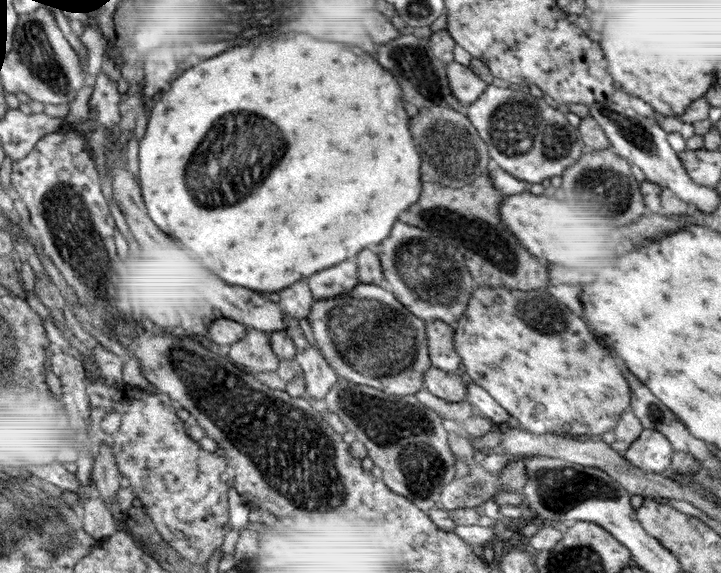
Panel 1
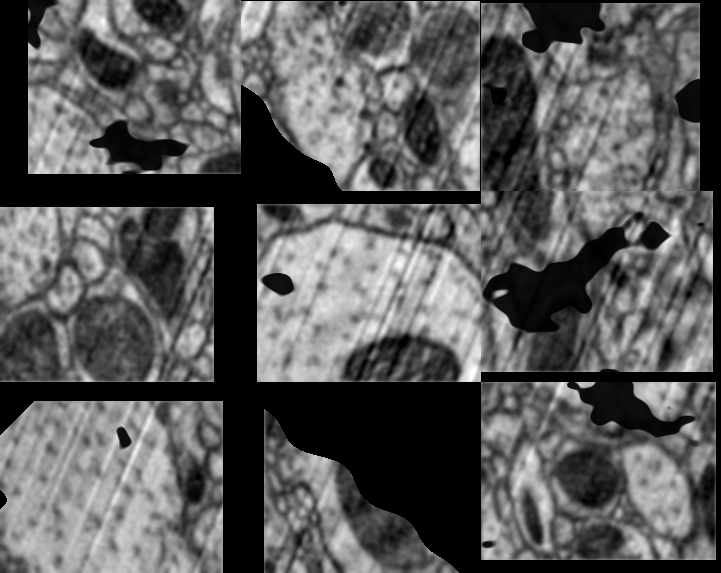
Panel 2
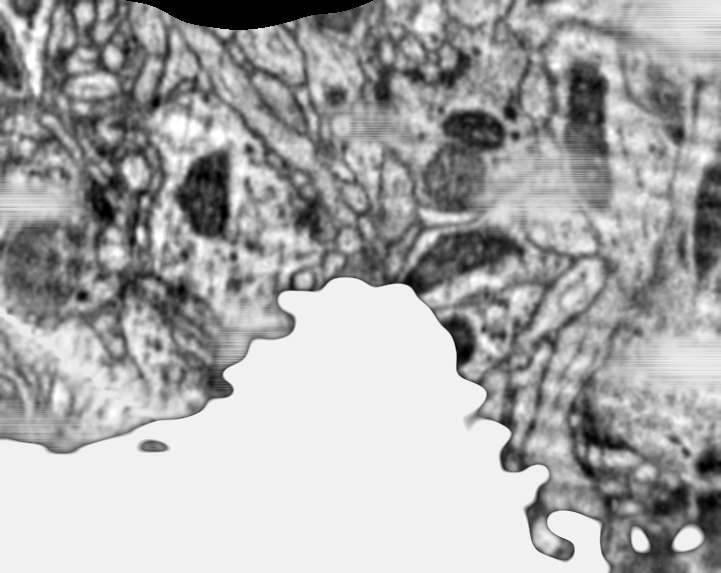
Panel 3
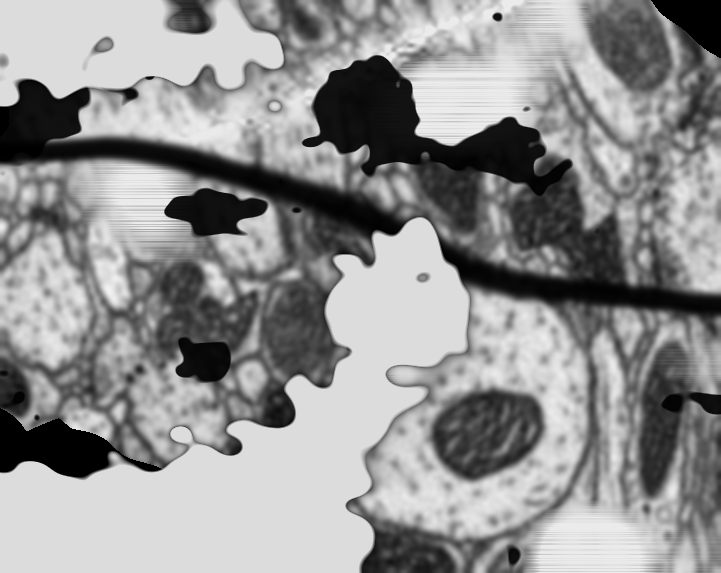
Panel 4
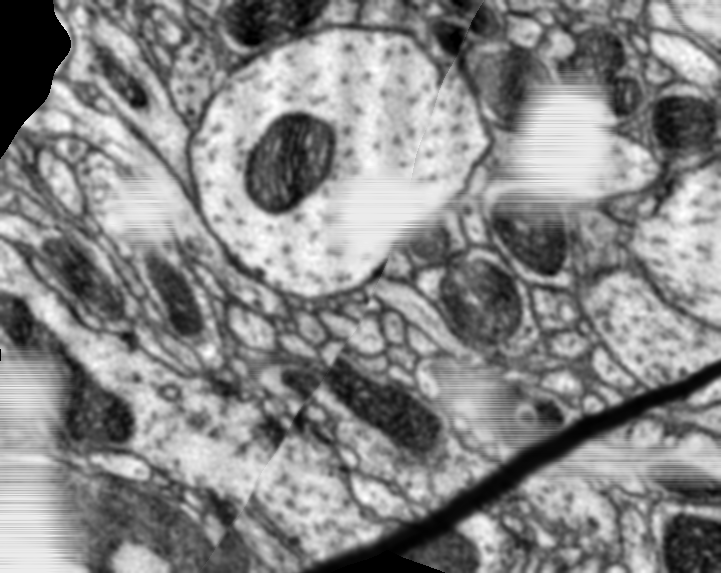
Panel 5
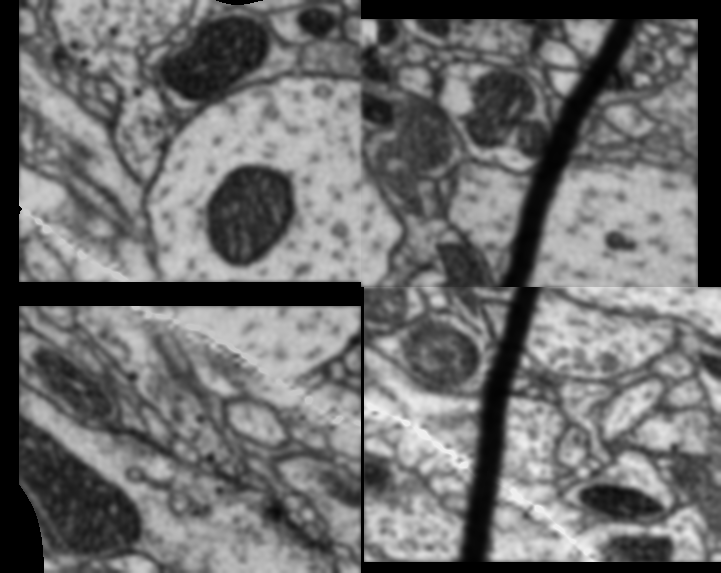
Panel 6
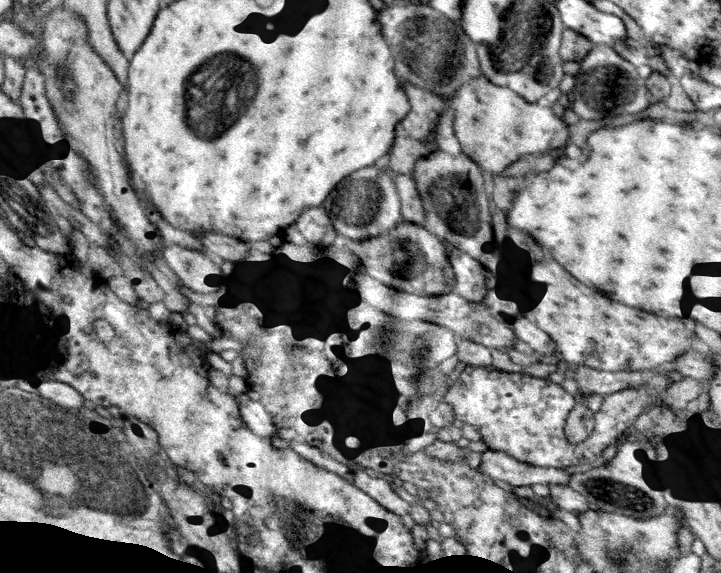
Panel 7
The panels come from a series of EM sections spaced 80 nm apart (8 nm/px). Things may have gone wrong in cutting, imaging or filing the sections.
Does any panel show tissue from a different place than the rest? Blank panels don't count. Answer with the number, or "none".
3

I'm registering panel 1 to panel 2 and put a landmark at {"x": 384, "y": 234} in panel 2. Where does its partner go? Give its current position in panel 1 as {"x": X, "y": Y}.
{"x": 330, "y": 263}

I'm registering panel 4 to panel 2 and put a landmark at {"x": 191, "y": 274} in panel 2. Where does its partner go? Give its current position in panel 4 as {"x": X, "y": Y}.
{"x": 486, "y": 195}

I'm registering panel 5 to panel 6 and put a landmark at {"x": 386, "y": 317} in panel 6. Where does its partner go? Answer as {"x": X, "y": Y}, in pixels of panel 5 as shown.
{"x": 433, "y": 256}

